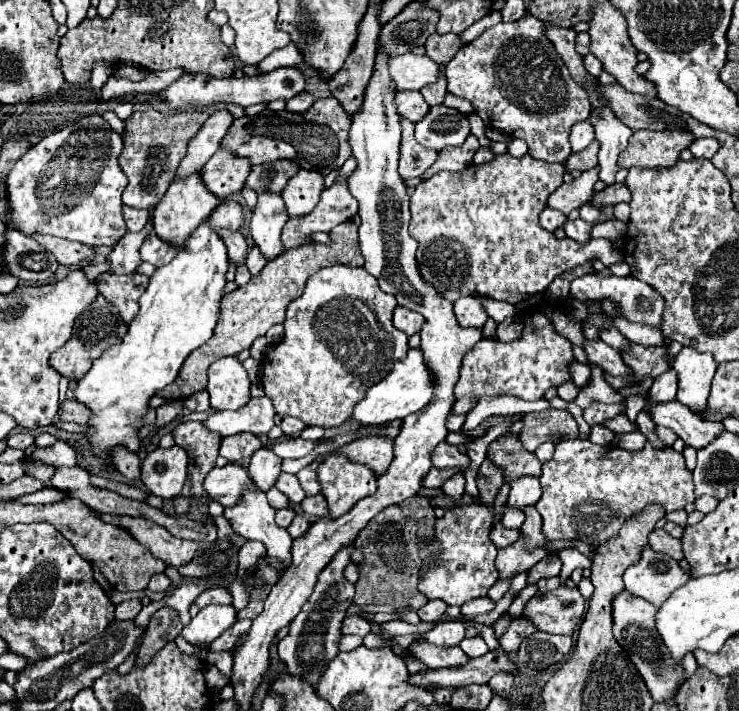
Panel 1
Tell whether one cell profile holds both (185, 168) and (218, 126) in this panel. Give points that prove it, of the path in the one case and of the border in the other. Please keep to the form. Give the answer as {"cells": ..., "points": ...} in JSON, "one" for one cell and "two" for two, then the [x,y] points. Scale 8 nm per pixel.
{"cells":"one","points":[[198,146]]}

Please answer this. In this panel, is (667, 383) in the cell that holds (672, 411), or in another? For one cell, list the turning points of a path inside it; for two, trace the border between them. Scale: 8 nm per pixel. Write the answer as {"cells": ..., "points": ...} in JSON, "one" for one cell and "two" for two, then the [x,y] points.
{"cells":"two","points":[[651,415],[652,408],[654,406],[657,406],[658,404],[665,404],[666,402],[677,401]]}

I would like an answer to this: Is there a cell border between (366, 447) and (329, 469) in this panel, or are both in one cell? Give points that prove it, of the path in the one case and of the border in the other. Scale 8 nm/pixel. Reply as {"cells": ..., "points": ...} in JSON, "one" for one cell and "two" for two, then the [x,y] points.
{"cells":"two","points":[[337,452],[346,455],[347,459],[350,459],[352,462],[363,464],[367,467],[370,467],[377,474],[377,476]]}

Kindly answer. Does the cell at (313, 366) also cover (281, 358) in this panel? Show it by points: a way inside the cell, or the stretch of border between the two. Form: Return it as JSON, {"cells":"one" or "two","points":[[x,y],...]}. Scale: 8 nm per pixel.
{"cells":"one","points":[[284,348]]}

